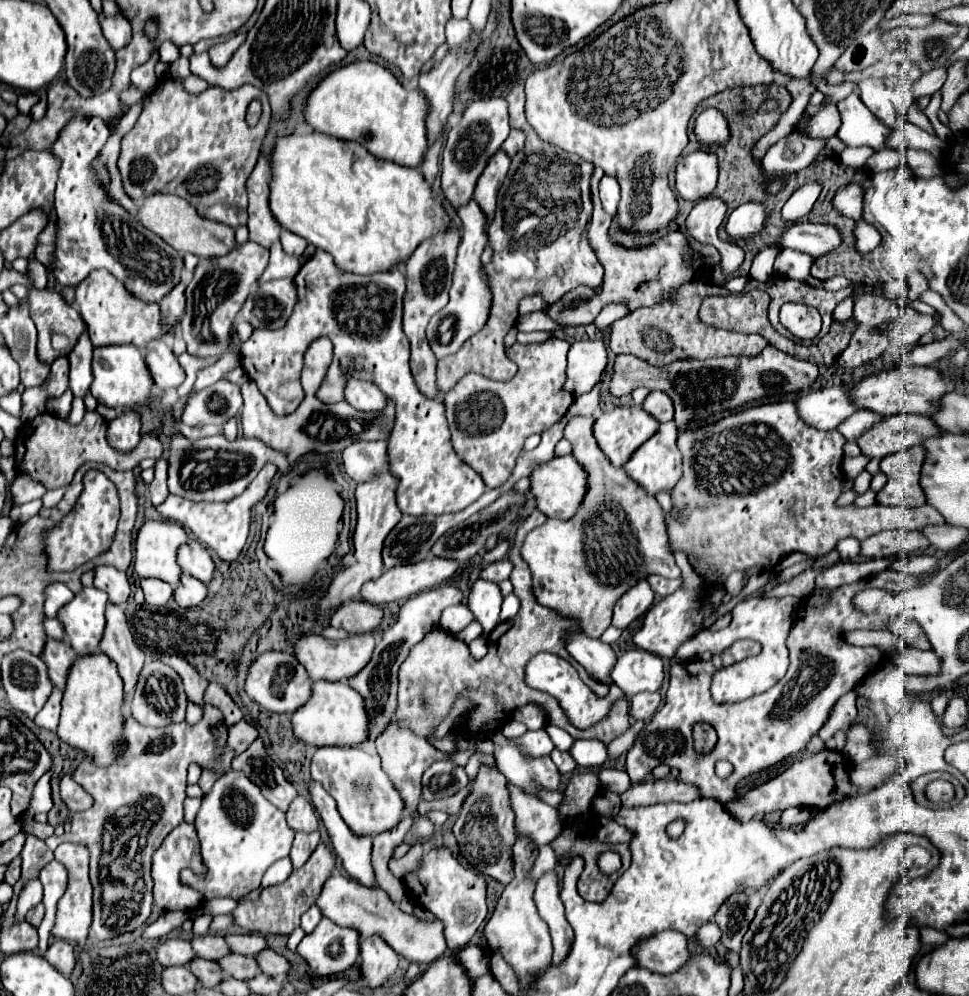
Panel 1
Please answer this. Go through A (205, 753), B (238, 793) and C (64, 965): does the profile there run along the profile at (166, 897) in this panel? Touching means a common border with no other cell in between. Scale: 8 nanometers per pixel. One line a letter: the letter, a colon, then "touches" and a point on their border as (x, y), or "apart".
A: touches (151, 864)
B: touches (189, 885)
C: apart

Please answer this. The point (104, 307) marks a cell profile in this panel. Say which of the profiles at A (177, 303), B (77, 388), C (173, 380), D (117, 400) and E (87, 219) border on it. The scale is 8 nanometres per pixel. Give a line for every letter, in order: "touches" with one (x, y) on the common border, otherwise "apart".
A: touches (162, 318)
B: touches (90, 339)
C: touches (151, 341)
D: touches (121, 344)
E: touches (122, 285)

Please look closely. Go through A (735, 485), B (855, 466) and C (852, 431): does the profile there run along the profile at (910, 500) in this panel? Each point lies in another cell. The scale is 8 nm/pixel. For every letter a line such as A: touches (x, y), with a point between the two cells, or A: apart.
A: touches (899, 505)
B: apart
C: apart

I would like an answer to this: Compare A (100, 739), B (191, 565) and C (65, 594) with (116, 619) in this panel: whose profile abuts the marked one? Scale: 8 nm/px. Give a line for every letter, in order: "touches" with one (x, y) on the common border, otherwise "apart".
A: touches (118, 673)
B: apart
C: apart

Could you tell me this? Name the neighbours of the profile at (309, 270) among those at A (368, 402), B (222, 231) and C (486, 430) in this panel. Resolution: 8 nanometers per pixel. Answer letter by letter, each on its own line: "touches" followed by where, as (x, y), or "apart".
A: touches (377, 386)
B: apart
C: touches (455, 449)

